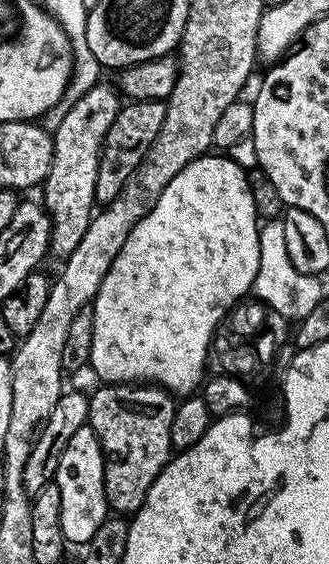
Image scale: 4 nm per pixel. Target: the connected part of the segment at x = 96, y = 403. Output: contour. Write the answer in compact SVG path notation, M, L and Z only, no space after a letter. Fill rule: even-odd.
M130 383L99 385L95 392L90 392L89 398L89 425L103 450L108 508L120 516L130 517L145 505L153 481L172 458L169 429L173 425L176 400L161 387Z

